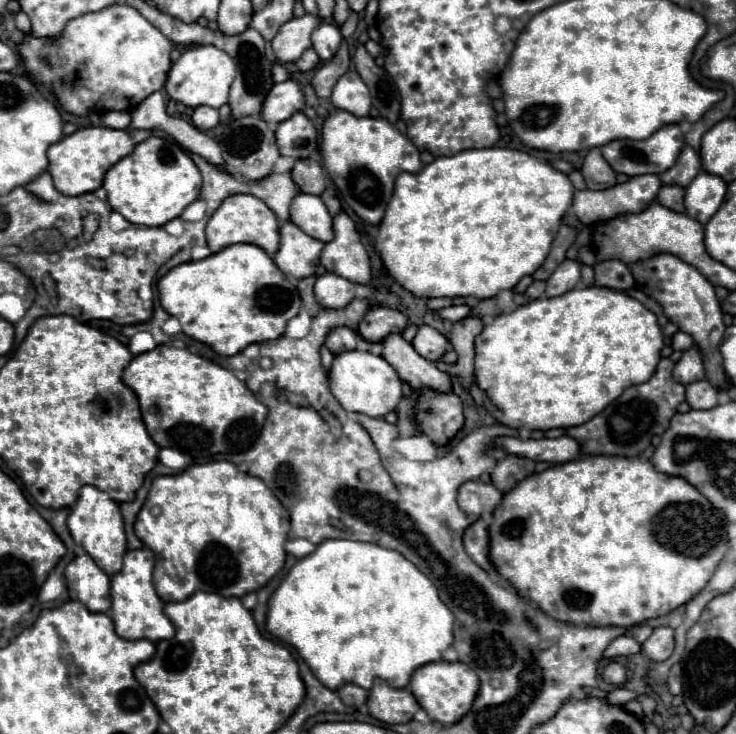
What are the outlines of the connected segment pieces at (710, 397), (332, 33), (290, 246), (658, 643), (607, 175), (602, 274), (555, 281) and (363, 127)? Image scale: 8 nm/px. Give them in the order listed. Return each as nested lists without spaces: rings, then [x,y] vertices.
[[[695,381],[687,385],[685,401],[691,409],[711,409],[719,403],[719,393],[709,385],[709,381]]]
[[[319,21],[319,25],[315,27],[313,35],[311,35],[311,41],[313,41],[313,49],[317,51],[317,55],[327,61],[335,55],[335,51],[339,49],[339,43],[341,43],[341,33],[339,33],[339,27],[333,25],[333,23],[327,23],[327,21]]]
[[[285,221],[279,227],[279,233],[281,245],[279,251],[273,255],[277,267],[293,281],[313,275],[315,267],[319,265],[321,247],[325,243],[303,233],[293,221]]]
[[[657,627],[653,635],[641,643],[641,653],[651,661],[665,661],[673,653],[673,629],[671,627]]]
[[[591,149],[587,153],[581,173],[585,177],[587,189],[591,191],[603,191],[615,185],[615,171],[609,167],[609,163],[605,163],[605,159],[601,159],[599,149]]]
[[[603,261],[597,263],[593,269],[597,287],[609,287],[617,291],[627,291],[633,287],[633,275],[629,273],[629,267],[621,261]]]
[[[565,259],[547,279],[547,289],[545,295],[547,297],[557,297],[563,295],[565,291],[571,291],[575,287],[579,287],[581,283],[581,273],[579,273],[579,263]]]
[[[347,111],[331,113],[321,127],[321,157],[343,201],[367,223],[377,225],[393,193],[395,177],[403,171],[417,173],[421,159],[417,147],[383,117],[355,117]]]

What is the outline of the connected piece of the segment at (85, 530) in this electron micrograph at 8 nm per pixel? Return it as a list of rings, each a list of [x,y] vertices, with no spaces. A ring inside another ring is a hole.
[[[93,485],[81,487],[81,493],[77,497],[77,503],[73,505],[73,509],[71,509],[69,517],[67,517],[67,527],[71,531],[73,541],[77,545],[81,545],[91,555],[91,559],[107,575],[115,575],[117,571],[121,571],[123,555],[127,551],[123,517],[121,517],[119,505],[113,499],[109,499],[109,495],[105,495],[105,491],[93,487]]]

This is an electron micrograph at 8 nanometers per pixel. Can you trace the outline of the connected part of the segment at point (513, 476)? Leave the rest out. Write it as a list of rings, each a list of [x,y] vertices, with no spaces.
[[[503,455],[503,457],[499,457],[499,461],[491,473],[491,483],[501,493],[507,493],[521,479],[527,479],[529,475],[533,475],[533,469],[535,469],[535,461],[531,461],[531,459],[517,457],[517,455]]]

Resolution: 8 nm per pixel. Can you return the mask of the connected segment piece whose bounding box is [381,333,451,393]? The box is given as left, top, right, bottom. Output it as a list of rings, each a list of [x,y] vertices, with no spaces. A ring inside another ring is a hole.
[[[399,333],[387,335],[383,341],[383,359],[397,371],[397,375],[407,381],[413,389],[435,389],[451,391],[451,379],[447,373],[439,371],[435,363],[421,359],[413,345],[407,343]]]

